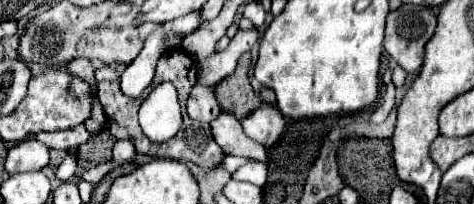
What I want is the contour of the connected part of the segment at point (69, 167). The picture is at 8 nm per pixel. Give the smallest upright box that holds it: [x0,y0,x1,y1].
[57,157,77,182]

